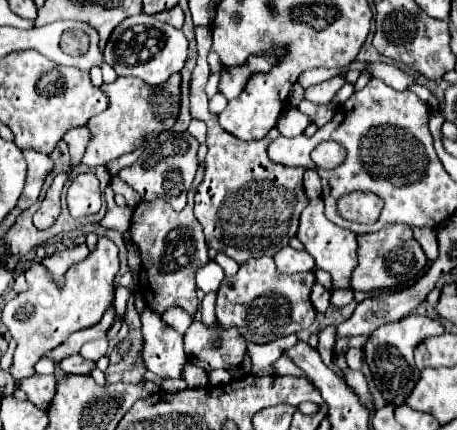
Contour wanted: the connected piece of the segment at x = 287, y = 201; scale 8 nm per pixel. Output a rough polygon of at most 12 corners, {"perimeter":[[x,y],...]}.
{"perimeter":[[195,27],[191,117],[207,125],[195,217],[247,261],[297,233],[303,167],[267,157],[209,113],[211,27]]}

